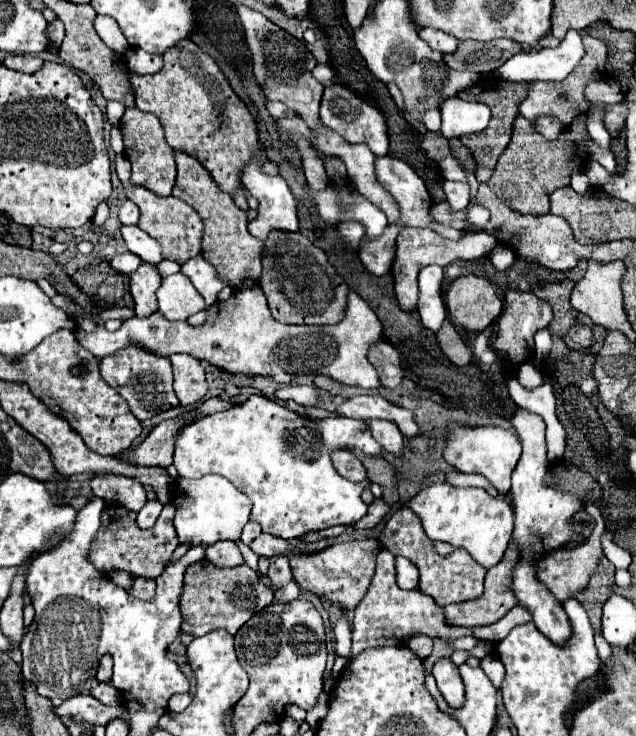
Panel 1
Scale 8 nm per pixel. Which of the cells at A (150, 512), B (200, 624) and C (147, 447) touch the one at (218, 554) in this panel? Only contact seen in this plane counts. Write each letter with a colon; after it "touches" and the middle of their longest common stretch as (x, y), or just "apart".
A: apart
B: touches (224, 566)
C: apart

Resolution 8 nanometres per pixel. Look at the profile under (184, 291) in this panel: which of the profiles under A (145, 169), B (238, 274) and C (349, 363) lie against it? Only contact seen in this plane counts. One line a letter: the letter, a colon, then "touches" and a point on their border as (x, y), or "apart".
A: apart
B: apart
C: touches (170, 319)

